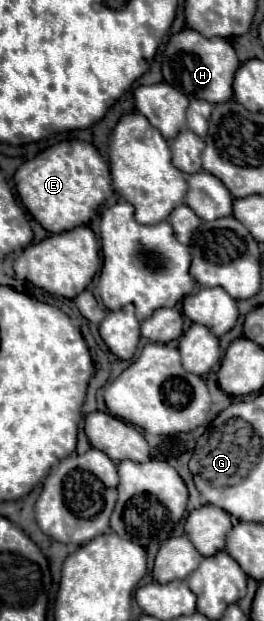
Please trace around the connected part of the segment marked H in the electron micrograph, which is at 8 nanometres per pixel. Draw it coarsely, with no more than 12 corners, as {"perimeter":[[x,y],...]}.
{"perimeter":[[173,34],[163,78],[187,98],[233,98],[239,58],[225,38]]}

